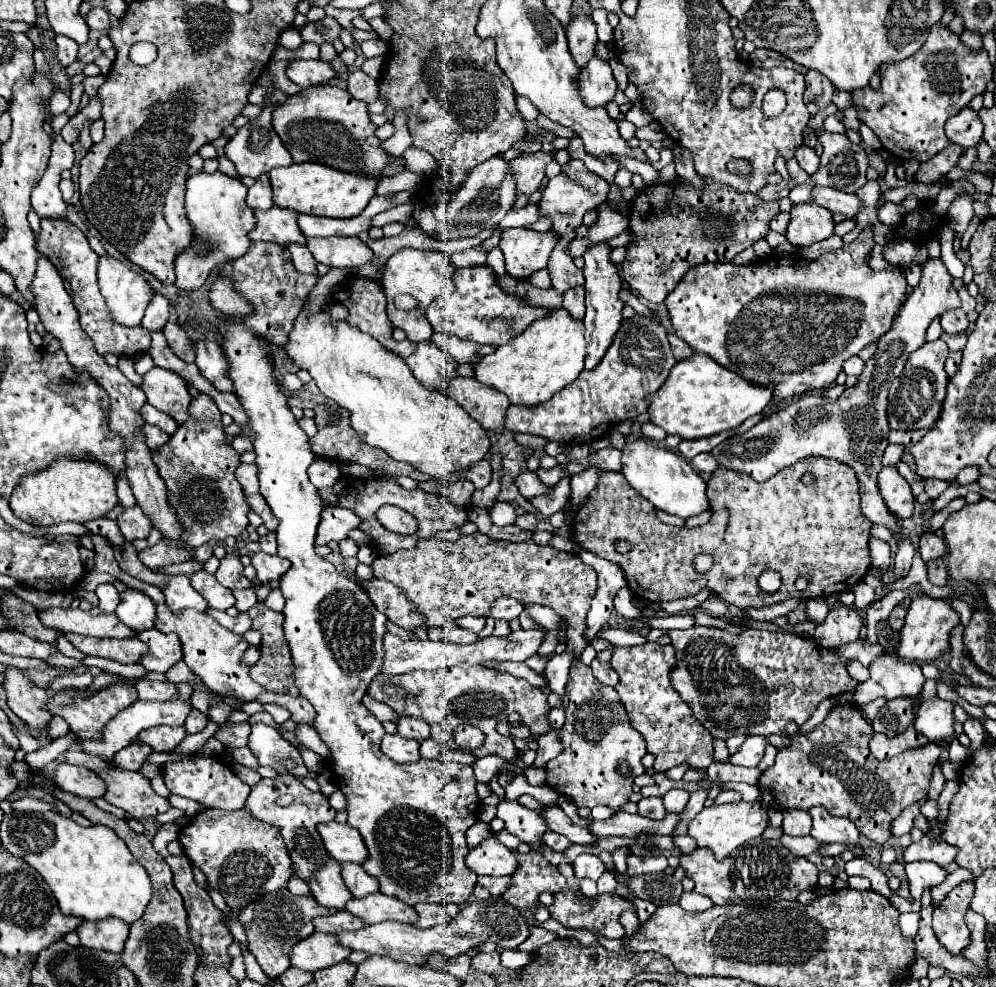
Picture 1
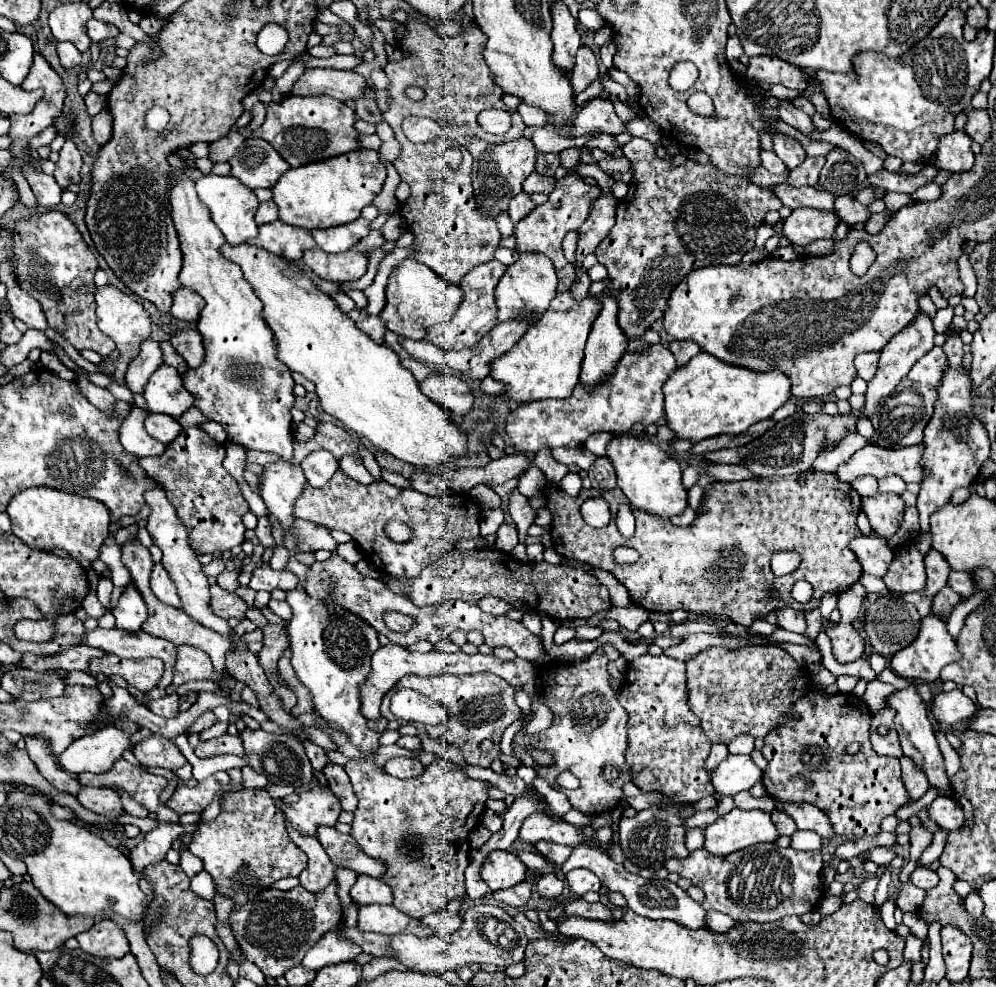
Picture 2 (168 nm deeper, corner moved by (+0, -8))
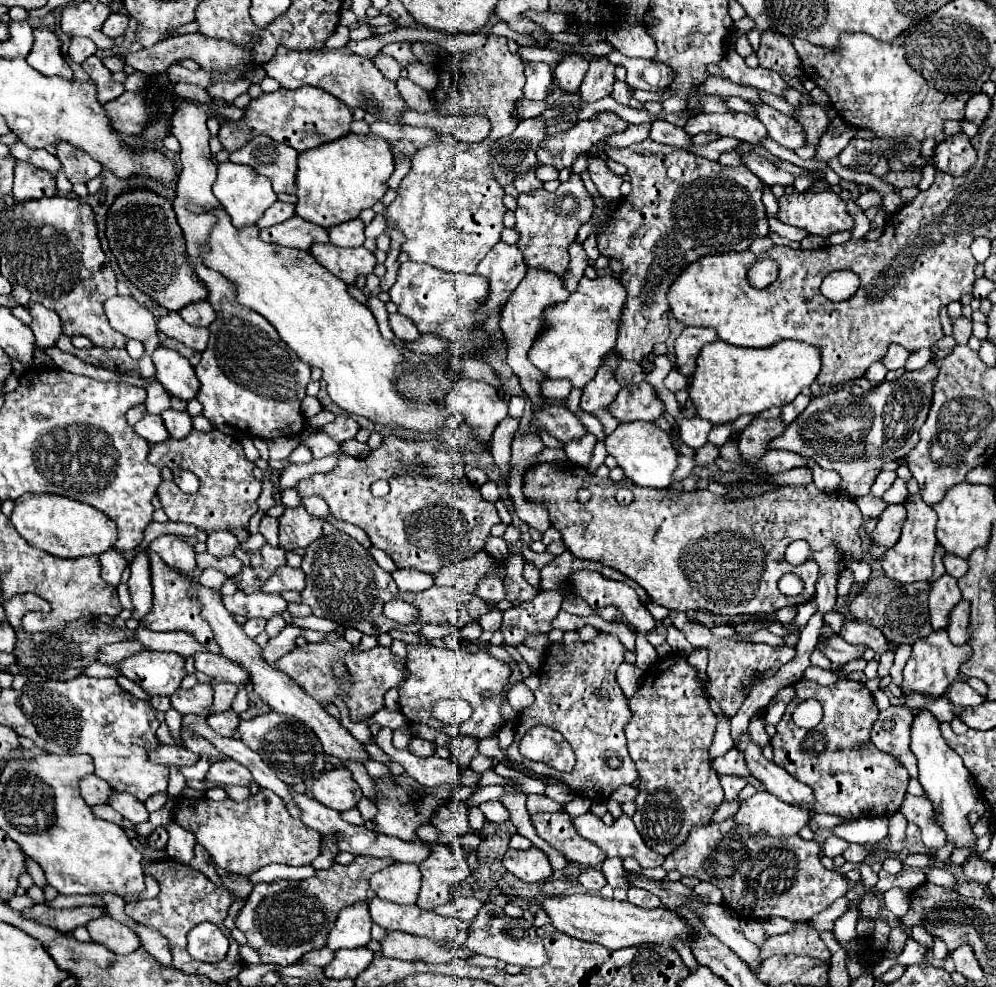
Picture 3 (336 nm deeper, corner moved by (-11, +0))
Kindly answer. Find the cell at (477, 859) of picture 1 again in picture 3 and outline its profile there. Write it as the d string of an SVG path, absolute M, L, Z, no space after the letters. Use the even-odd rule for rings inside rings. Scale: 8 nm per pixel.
M509 847L503 857L503 865L509 873L513 873L525 883L543 883L551 877L551 863L547 855L537 847L529 851Z

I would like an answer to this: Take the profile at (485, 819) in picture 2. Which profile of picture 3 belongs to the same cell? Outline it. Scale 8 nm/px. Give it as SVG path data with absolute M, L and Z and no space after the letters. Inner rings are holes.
M485 801L485 803L481 803L481 811L487 817L487 821L493 821L497 825L509 823L509 819L511 819L509 809L501 801Z

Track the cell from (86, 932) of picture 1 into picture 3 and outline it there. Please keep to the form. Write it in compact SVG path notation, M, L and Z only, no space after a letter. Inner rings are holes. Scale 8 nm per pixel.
M103 915L95 921L89 921L87 931L95 943L103 943L113 953L125 955L125 953L135 951L141 945L137 933L131 927L115 921L109 915Z

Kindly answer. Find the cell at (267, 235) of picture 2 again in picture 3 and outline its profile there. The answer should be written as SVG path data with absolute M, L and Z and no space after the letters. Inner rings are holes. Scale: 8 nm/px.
M293 215L291 219L283 221L283 223L277 223L273 227L261 229L259 237L263 241L269 241L269 243L297 247L297 249L303 249L303 251L309 251L309 247L313 243L327 243L329 241L327 229L323 229L315 223L303 221L297 215Z

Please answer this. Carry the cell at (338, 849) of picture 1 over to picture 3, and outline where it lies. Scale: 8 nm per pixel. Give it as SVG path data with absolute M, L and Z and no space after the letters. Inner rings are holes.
M293 791L293 797L295 797L295 803L303 811L305 825L309 825L311 829L315 829L323 837L331 837L333 843L339 847L339 851L349 851L353 855L369 855L369 857L391 857L393 861L401 861L401 863L419 863L419 861L423 861L429 855L429 849L423 843L407 843L407 841L401 841L397 837L389 837L389 835L381 835L381 833L369 831L363 825L351 825L351 823L343 821L339 811L329 809L329 807L317 803L307 793L299 795L299 793Z

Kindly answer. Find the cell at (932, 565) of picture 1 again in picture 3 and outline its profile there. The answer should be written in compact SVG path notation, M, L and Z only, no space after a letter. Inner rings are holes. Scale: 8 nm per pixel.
M961 599L949 613L947 633L955 645L967 643L967 623L969 623L969 601Z

